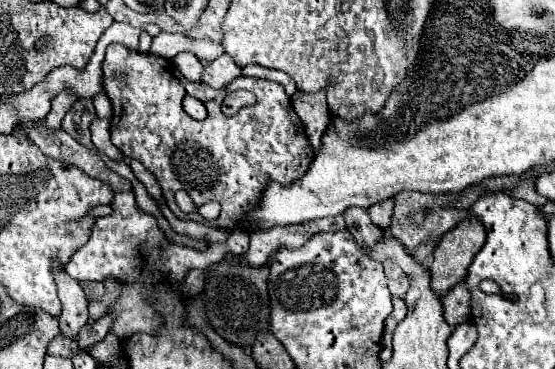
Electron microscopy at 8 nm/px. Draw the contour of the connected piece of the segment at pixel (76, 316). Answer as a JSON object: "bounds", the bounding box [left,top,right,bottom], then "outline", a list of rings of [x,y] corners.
{"bounds":[54,268,88,340],"outline":[[[60,268],[58,272],[54,272],[54,278],[58,284],[58,298],[62,302],[62,314],[58,316],[60,330],[66,338],[78,340],[78,330],[82,330],[88,322],[86,294],[82,292],[80,284]]]}

